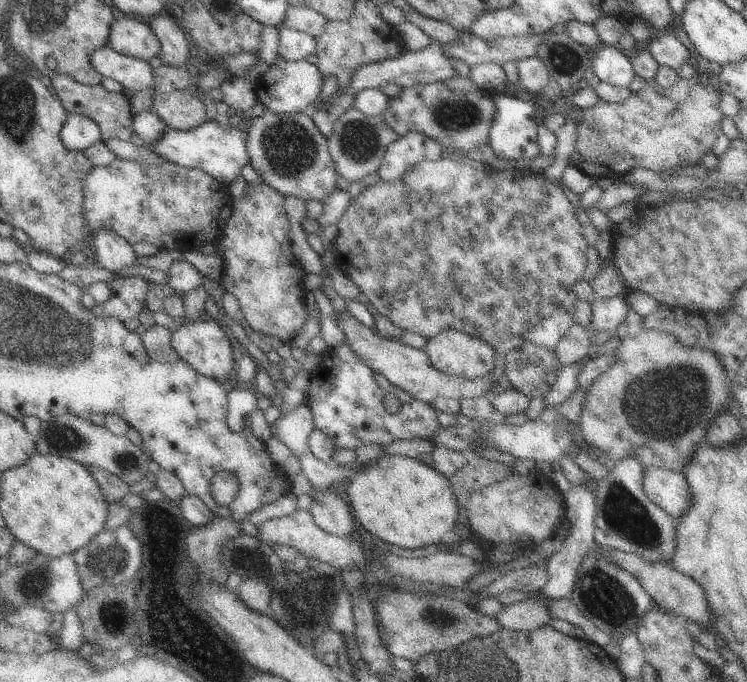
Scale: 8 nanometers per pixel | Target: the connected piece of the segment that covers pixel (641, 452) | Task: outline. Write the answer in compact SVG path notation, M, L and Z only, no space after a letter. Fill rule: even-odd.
M628 302L628 306L630 306L630 310L628 310L626 320L614 331L615 338L618 338L620 341L620 350L618 350L618 358L616 358L618 362L612 368L605 370L604 374L596 378L591 387L587 389L586 402L579 418L579 428L584 435L584 441L589 444L589 452L607 461L610 465L622 460L622 458L626 458L626 456L632 456L645 468L648 468L648 466L658 466L672 471L682 471L684 466L688 466L690 458L694 456L698 444L706 440L705 436L710 422L714 422L714 418L718 416L720 409L729 408L731 380L728 378L722 362L718 360L718 356L714 356L714 352L704 350L704 348L696 348L696 346L694 348L684 348L674 334L664 334L660 330L644 330L644 326L642 326L643 316L633 309L630 302Z

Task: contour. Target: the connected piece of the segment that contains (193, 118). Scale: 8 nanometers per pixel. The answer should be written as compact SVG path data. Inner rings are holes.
M189 88L170 94L157 93L153 111L169 128L177 131L194 130L206 121L206 109L201 97Z

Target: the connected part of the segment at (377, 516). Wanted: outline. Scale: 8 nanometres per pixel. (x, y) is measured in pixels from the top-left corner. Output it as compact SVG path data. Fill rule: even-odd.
M382 454L363 471L349 474L348 504L355 520L377 539L402 548L424 548L448 539L458 522L459 499L449 479L418 458Z

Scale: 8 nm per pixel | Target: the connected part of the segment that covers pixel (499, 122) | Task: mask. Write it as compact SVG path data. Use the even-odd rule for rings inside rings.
M506 95L496 96L494 99L496 114L492 126L488 130L488 144L493 148L498 158L506 160L534 160L541 155L538 145L538 122L536 122L536 105L521 99Z

